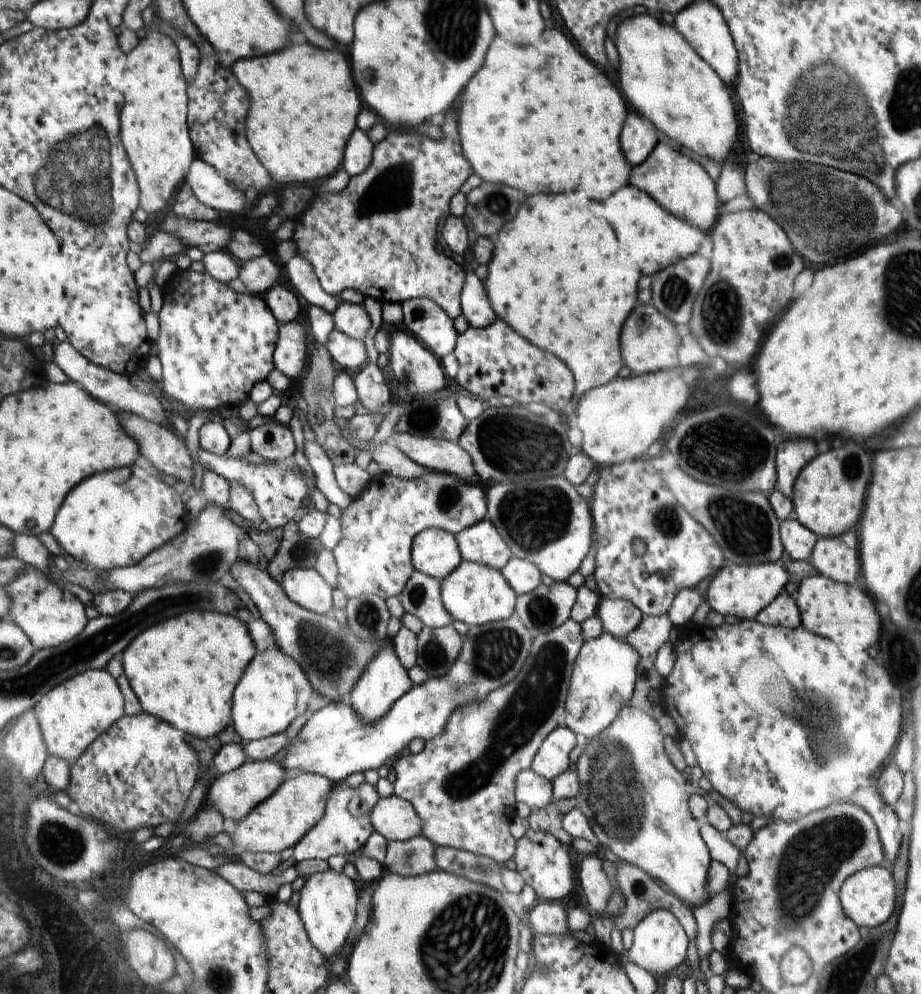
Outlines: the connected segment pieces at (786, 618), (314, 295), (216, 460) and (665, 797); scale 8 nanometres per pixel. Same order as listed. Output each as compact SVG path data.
M782 591L772 604L769 604L756 616L756 620L762 624L795 629L800 626L800 615L801 612L798 612L796 616L796 602Z
M292 257L285 262L286 274L296 293L304 296L308 304L318 306L322 310L326 310L328 314L332 314L336 307L341 303L339 297L332 296L321 287L320 281L312 268L312 265L302 257Z
M202 447L196 450L196 460L204 469L210 469L227 481L242 483L257 502L260 518L272 529L282 528L286 521L294 518L296 513L300 513L299 509L302 509L300 504L309 493L307 484L304 482L301 474L286 468L287 463L254 465L252 462L247 463L243 458L210 453Z
M632 704L622 706L620 712L618 712L618 716L616 716L601 733L585 740L587 743L586 750L580 754L578 760L575 762L576 772L580 781L578 808L588 817L589 823L592 825L593 831L596 833L603 850L611 850L623 861L636 865L644 872L649 873L651 877L656 878L656 880L661 880L665 888L668 888L670 892L678 896L686 907L697 914L698 908L704 903L708 903L710 900L707 898L706 892L708 888L710 852L708 852L706 844L702 842L702 836L700 836L700 832L698 832L700 828L698 828L696 820L692 818L692 810L688 810L688 798L691 798L694 793L701 794L703 791L699 787L694 787L692 782L688 784L688 782L682 778L682 774L676 770L676 766L672 766L673 761L670 760L665 746L662 746L662 738L664 738L664 736L662 736L660 728L658 728L658 723L648 713L644 712L642 709L634 708Z

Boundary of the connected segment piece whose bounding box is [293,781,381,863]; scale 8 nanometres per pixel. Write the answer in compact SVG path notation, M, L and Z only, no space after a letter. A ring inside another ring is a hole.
M364 781L356 788L348 787L345 782L338 782L334 790L330 791L325 804L325 813L322 820L314 825L294 846L293 856L297 863L306 859L320 859L327 861L330 856L342 854L353 857L374 832L370 820L370 813L381 798L376 792L376 787Z

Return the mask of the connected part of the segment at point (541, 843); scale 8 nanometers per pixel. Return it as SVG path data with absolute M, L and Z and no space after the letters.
M528 829L518 839L517 852L514 855L516 871L537 894L538 901L561 902L574 888L574 874L570 861L569 848L565 847L553 834L546 831Z

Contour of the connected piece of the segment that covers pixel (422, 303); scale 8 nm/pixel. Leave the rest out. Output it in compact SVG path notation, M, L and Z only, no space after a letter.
M418 297L401 303L401 309L403 330L417 336L437 357L444 358L453 352L459 334L454 328L454 319L441 305Z

